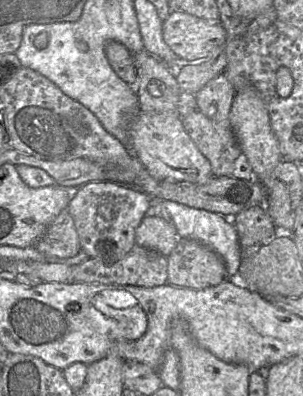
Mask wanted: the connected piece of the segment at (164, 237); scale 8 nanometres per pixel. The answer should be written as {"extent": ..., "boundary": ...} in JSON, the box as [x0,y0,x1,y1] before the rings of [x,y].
{"extent":[135,216,179,257],"boundary":[[[145,216],[135,232],[136,244],[167,257],[176,247],[179,236],[171,220]]]}

